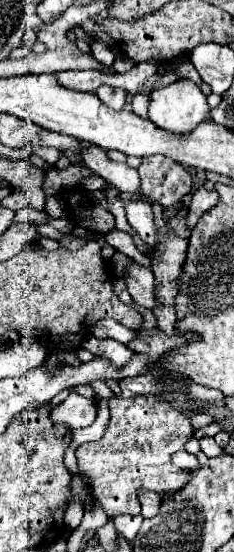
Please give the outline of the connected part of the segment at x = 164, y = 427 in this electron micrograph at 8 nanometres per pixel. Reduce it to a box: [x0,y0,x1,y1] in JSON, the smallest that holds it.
[77,397,193,517]

